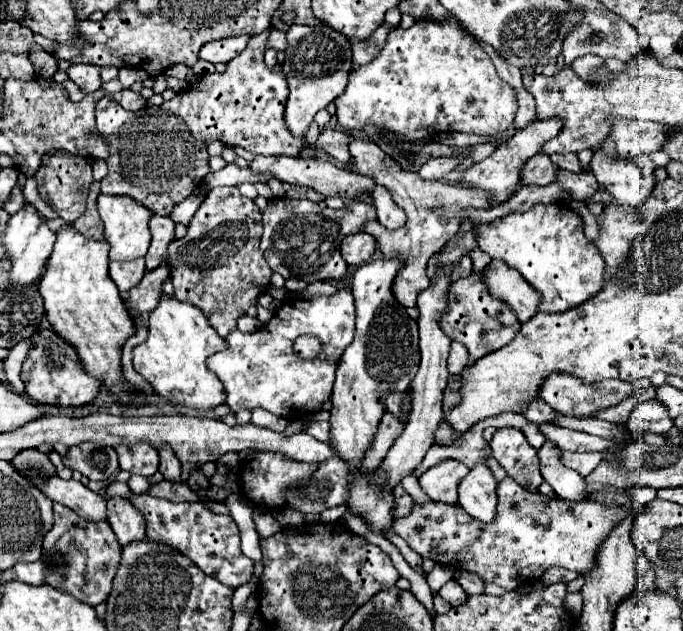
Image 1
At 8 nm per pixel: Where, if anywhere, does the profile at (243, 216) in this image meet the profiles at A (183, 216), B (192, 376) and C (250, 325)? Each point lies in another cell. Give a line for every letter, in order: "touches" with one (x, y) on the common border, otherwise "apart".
A: touches (196, 210)
B: touches (203, 314)
C: touches (238, 318)

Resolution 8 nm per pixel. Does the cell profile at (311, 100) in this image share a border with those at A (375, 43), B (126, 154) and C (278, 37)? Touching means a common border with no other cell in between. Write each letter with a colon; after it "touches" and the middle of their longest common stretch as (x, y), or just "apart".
A: touches (352, 54)
B: touches (285, 106)
C: touches (287, 41)

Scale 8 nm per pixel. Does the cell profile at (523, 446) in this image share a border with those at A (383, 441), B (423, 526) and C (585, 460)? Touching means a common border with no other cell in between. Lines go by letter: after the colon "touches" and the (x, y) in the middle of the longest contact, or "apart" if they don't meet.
A: apart
B: touches (521, 485)
C: apart

